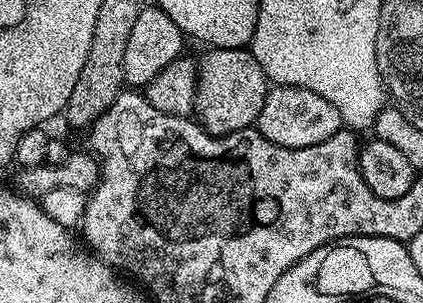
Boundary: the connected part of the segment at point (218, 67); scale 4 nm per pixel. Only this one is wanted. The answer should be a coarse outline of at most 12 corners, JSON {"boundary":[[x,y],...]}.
{"boundary":[[252,49],[200,59],[195,114],[209,134],[248,130],[271,83]]}

